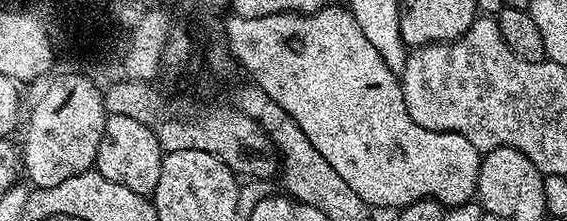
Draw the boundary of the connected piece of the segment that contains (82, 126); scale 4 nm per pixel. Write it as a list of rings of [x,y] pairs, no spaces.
[[[70,73],[53,80],[43,96],[32,107],[30,104],[25,119],[27,132],[21,142],[21,171],[26,182],[35,189],[52,187],[92,170],[107,116],[104,92],[89,77]]]

